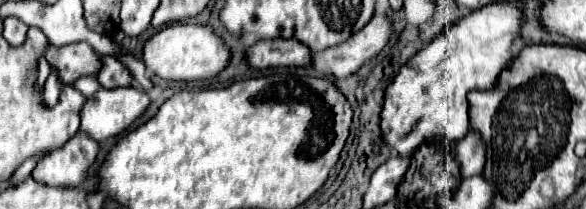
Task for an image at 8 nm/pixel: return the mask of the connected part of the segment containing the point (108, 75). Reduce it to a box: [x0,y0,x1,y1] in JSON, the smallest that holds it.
[98,57,132,87]

